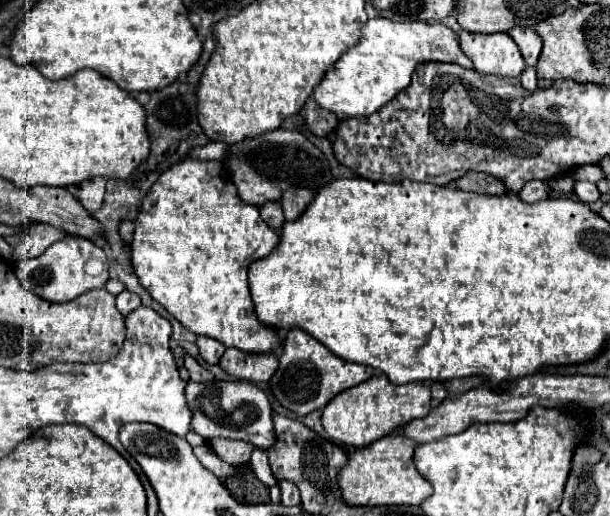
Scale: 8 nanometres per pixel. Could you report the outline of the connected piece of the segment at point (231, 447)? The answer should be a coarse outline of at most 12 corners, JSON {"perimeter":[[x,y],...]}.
{"perimeter":[[211,439],[211,449],[229,465],[249,461],[255,445]]}

